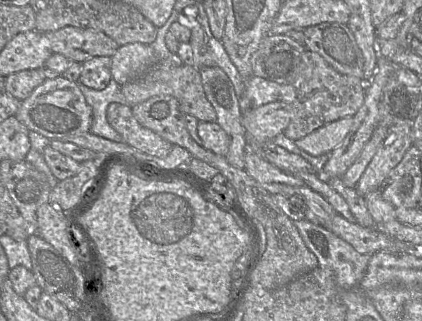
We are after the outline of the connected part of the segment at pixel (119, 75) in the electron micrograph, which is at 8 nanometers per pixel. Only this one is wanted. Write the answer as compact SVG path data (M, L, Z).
M147 44L120 46L111 57L112 79L120 86L142 75L154 63L153 50Z

